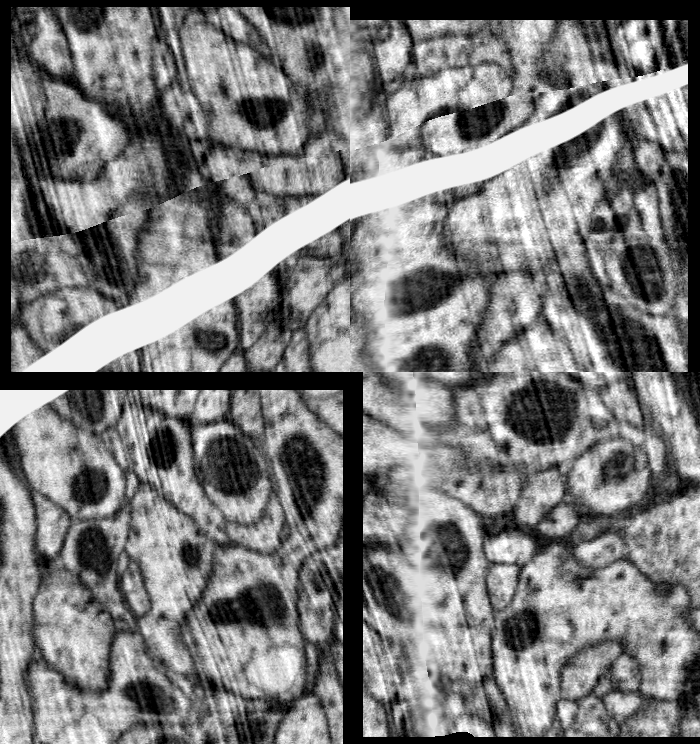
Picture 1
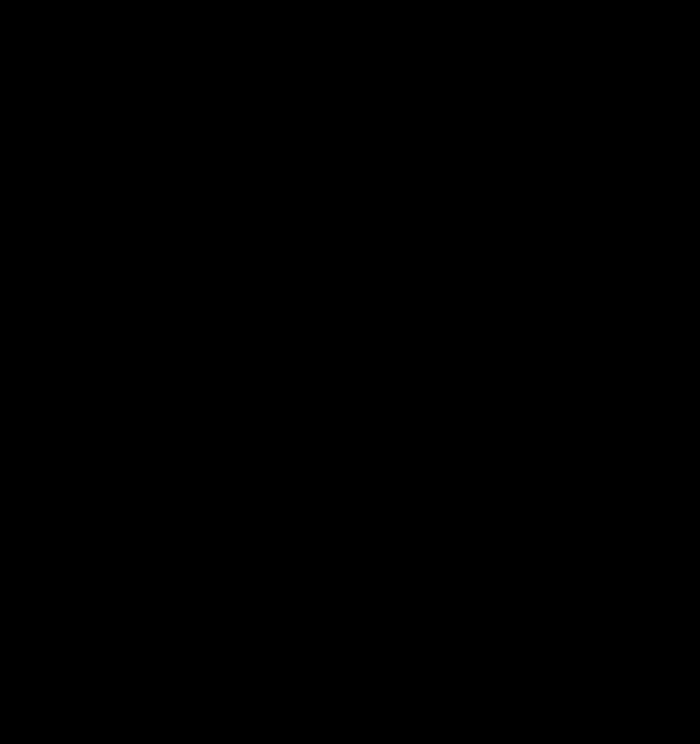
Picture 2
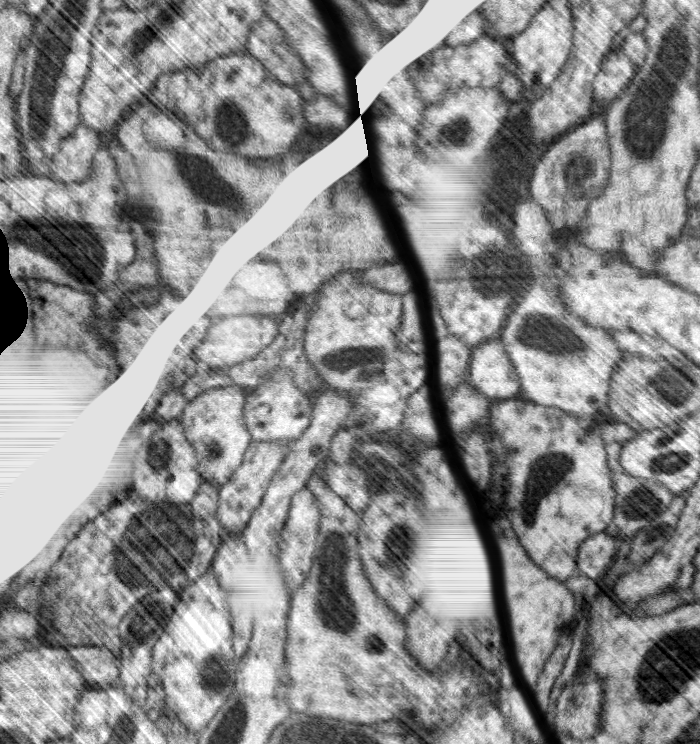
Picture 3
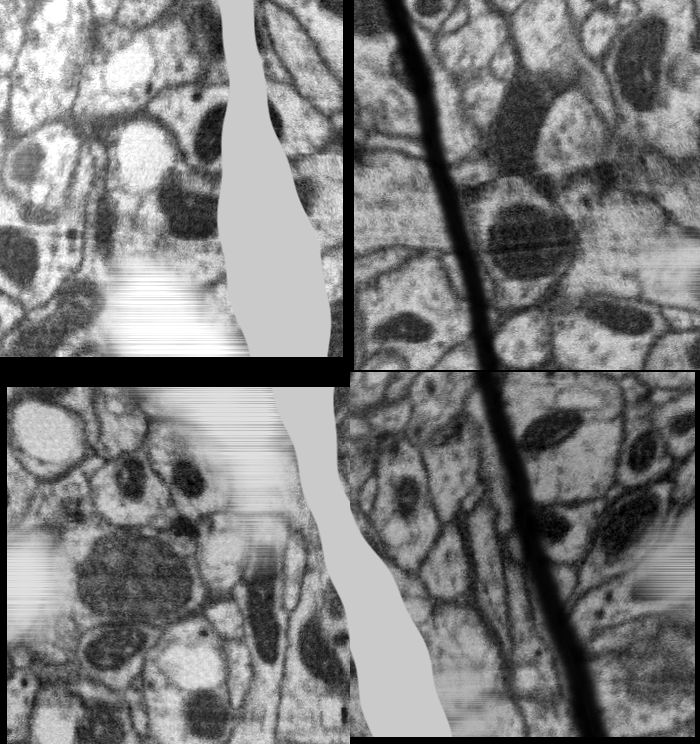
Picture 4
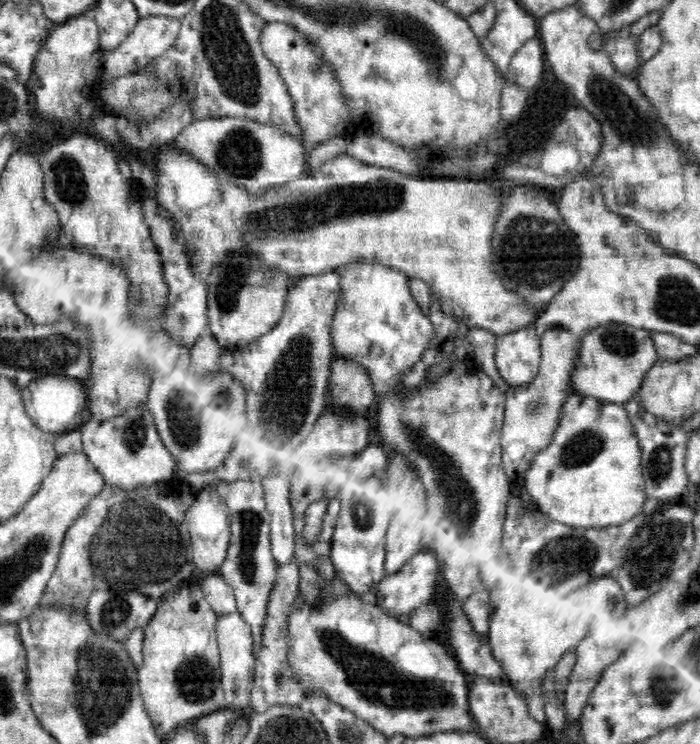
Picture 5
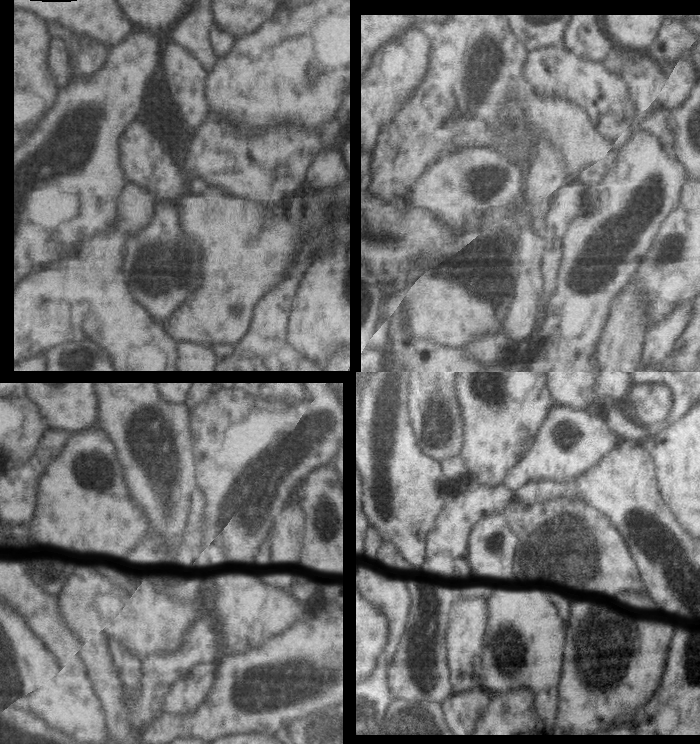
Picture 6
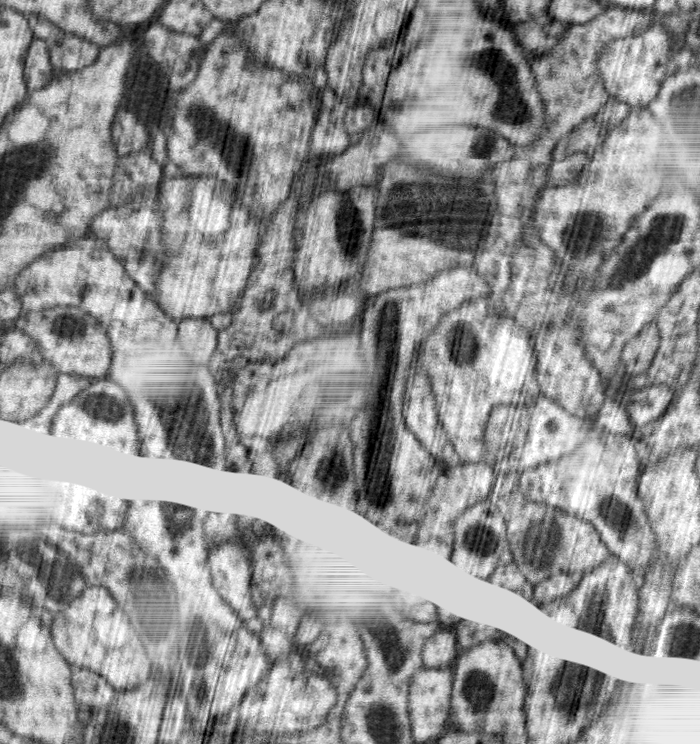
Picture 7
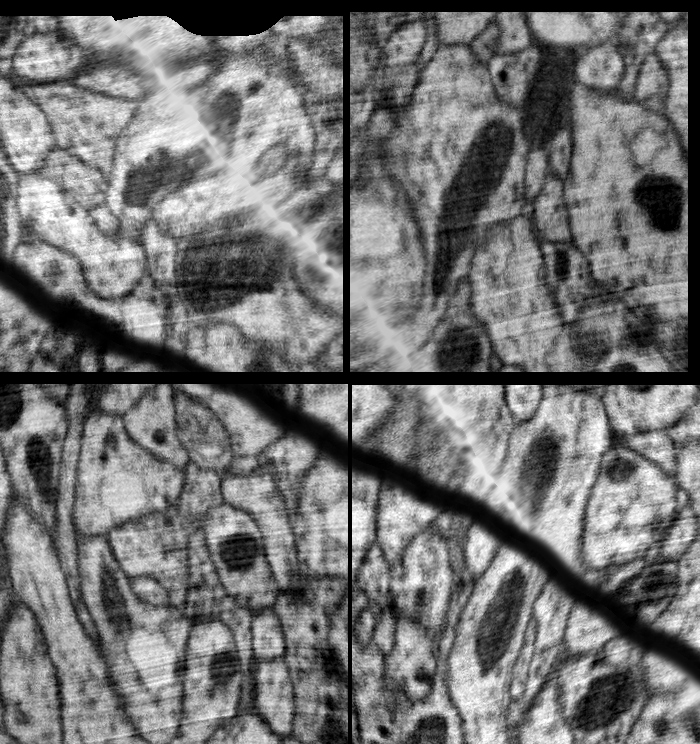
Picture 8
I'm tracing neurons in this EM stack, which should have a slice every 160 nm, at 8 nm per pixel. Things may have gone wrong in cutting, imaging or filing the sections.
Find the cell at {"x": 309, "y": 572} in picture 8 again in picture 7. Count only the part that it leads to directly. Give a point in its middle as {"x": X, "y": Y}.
{"x": 395, "y": 477}

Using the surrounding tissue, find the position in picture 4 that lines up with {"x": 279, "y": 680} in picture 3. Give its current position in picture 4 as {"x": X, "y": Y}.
{"x": 273, "y": 711}

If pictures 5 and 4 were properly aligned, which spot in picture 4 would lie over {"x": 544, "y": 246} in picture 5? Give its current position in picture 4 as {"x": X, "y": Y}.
{"x": 551, "y": 236}

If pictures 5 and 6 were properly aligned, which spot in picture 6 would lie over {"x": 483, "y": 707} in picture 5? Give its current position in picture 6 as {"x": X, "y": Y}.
{"x": 209, "y": 695}

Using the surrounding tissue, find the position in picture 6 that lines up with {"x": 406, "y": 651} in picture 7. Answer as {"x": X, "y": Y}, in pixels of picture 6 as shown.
{"x": 438, "y": 594}

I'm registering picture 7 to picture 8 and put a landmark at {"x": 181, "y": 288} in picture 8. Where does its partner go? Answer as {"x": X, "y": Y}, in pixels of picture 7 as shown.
{"x": 479, "y": 228}

